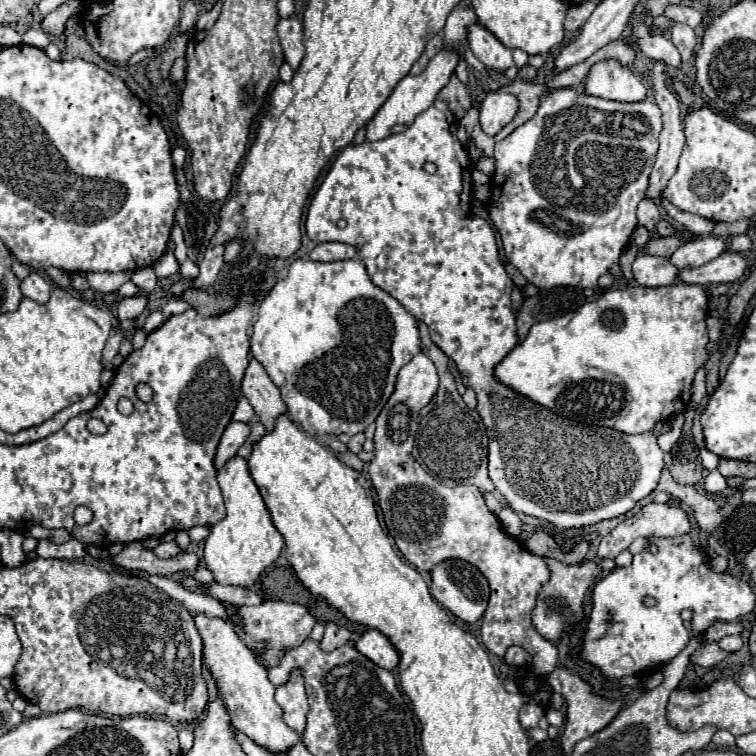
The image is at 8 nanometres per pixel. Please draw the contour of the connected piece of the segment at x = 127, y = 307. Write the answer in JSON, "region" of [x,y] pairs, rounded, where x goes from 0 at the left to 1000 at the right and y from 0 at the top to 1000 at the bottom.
{"region":[[[185,386],[175,394],[159,394],[153,402],[153,418],[156,423],[167,423],[167,421],[180,421],[188,418],[193,410],[193,389]]]}

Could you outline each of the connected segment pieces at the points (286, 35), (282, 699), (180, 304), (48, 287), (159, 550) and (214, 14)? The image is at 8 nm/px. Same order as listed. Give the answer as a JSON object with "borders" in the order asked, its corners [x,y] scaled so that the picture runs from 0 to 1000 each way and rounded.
{"borders":[[[[392,21],[373,24],[365,34],[368,50],[376,66],[378,82],[386,87],[386,93],[394,90],[399,74],[402,74],[402,61],[399,61],[399,29]]],[[[386,889],[386,899],[365,910],[365,931],[373,937],[373,952],[394,971],[399,971],[407,944],[407,926],[397,889]]],[[[225,397],[217,407],[214,407],[214,415],[220,418],[220,421],[225,421],[225,418],[233,418],[233,415],[241,415],[241,413],[246,413],[251,407],[251,402],[249,399],[243,399],[243,397]]],[[[42,360],[34,370],[29,370],[26,384],[34,394],[50,399],[50,402],[61,402],[66,397],[66,386],[69,386],[69,376],[53,365],[50,360]]],[[[212,717],[206,725],[204,725],[204,733],[209,735],[209,738],[230,738],[230,735],[235,735],[241,728],[235,725],[235,720],[233,717]]],[[[291,3],[278,16],[272,16],[270,21],[265,21],[259,26],[259,40],[275,40],[275,37],[280,37],[283,29],[286,29],[286,24],[288,24],[288,16],[291,16]]]]}

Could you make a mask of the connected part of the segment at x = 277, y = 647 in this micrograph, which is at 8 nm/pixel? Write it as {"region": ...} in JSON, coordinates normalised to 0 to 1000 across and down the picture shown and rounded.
{"region":[[[354,794],[341,802],[315,802],[315,807],[317,807],[315,815],[320,817],[320,828],[312,828],[310,833],[328,852],[328,857],[333,857],[333,860],[354,857],[349,862],[349,868],[341,870],[341,876],[349,881],[365,881],[370,862],[376,857],[389,857],[389,854],[399,852],[410,841],[415,825],[418,825],[418,817],[407,810],[407,804],[399,799],[389,799],[389,796]]]}

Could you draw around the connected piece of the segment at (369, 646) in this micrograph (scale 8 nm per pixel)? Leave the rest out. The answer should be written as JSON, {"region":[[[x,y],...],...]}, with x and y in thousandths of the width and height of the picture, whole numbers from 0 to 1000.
{"region":[[[484,833],[471,849],[471,857],[495,878],[511,886],[521,886],[529,876],[529,862],[503,833]]]}

